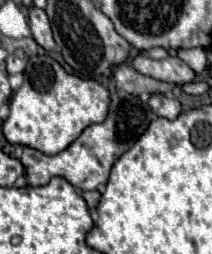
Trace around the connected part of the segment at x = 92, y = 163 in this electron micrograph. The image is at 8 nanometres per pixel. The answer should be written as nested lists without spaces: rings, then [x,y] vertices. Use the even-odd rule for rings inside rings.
[[[135,96],[115,98],[109,106],[109,114],[107,114],[105,122],[87,126],[83,130],[83,134],[63,152],[59,152],[55,156],[47,156],[39,150],[23,146],[23,154],[19,160],[25,168],[27,186],[43,186],[51,180],[51,176],[61,176],[79,190],[97,190],[99,186],[105,186],[109,180],[111,166],[117,160],[117,154],[127,152],[137,142],[137,138],[145,132],[145,128],[149,126],[149,122],[153,118],[155,118],[155,114],[151,112],[151,108],[145,102],[141,102],[139,98],[135,98]]]

